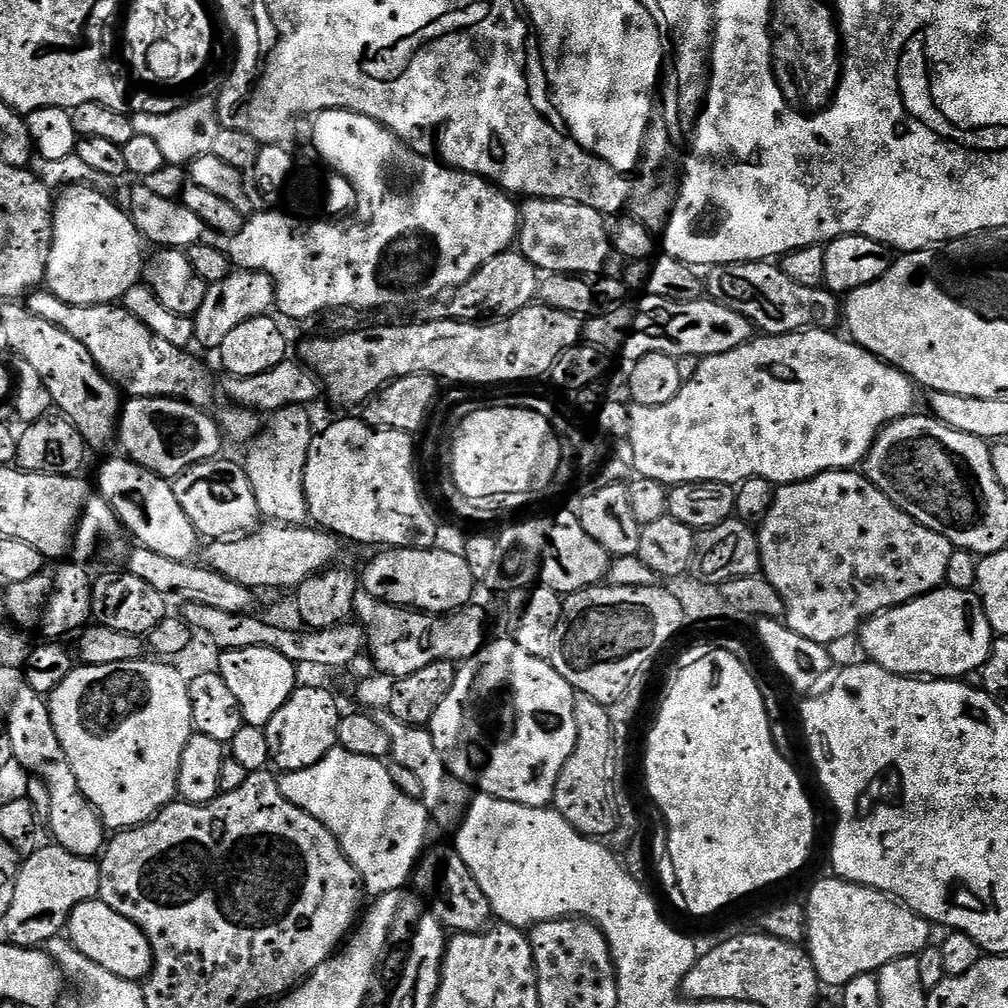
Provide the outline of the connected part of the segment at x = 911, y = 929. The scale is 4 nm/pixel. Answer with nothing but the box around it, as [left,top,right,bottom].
[806,879,933,990]

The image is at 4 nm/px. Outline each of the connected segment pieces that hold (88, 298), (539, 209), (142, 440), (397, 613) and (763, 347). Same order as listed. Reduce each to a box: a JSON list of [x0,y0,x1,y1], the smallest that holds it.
[[46,185,146,304],[518,198,605,276],[119,396,221,482],[366,606,488,678],[627,328,918,486]]

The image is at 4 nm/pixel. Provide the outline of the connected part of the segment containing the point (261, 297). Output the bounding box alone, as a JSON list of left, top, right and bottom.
[194,270,276,350]

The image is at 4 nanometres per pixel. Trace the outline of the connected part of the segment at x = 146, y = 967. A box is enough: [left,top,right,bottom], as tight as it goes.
[66,898,152,982]

